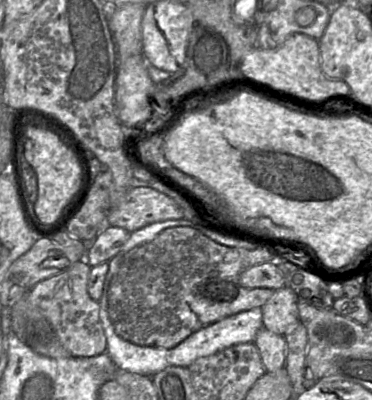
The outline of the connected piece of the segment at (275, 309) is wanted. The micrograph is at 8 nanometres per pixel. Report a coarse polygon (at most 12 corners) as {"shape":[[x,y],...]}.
{"shape":[[274,291],[262,307],[263,328],[285,336],[300,323],[298,296]]}

